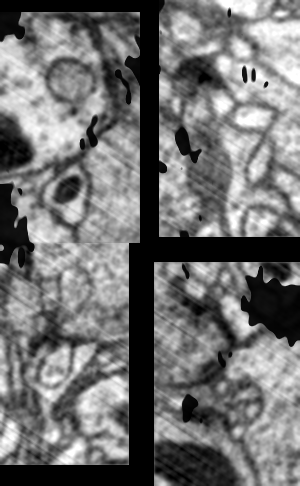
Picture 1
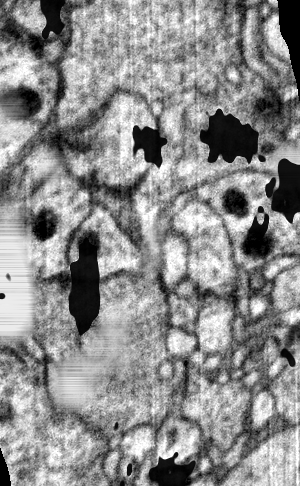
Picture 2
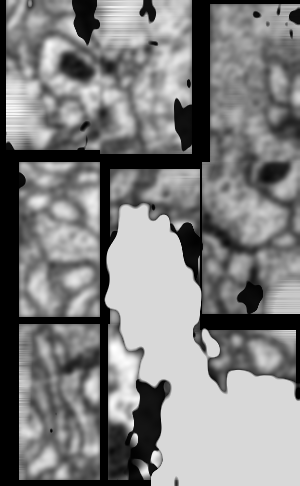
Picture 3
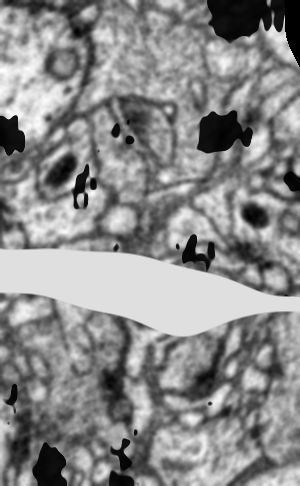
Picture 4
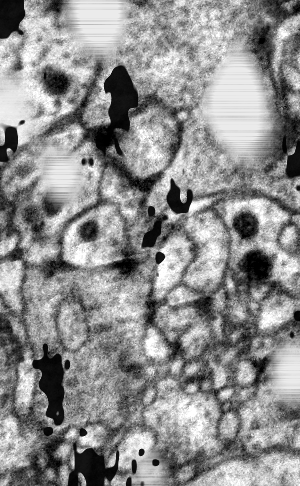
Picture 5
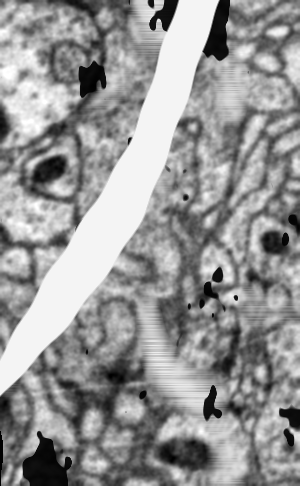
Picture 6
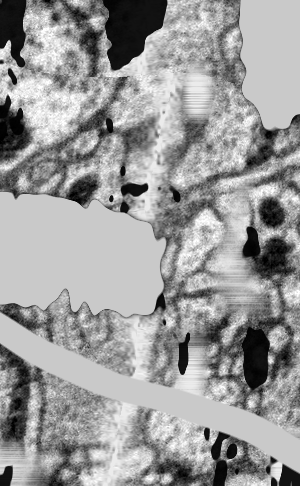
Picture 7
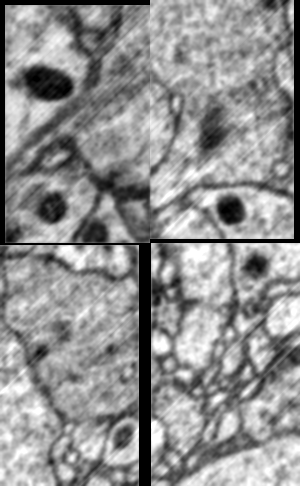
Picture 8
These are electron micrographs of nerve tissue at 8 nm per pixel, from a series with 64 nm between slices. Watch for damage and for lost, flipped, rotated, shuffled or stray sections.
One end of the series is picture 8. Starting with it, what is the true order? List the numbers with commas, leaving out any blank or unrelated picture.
8, 2, 5, 7, 4, 6, 3, 1

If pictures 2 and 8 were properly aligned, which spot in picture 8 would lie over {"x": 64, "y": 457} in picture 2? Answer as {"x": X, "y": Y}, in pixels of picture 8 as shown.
{"x": 11, "y": 437}

